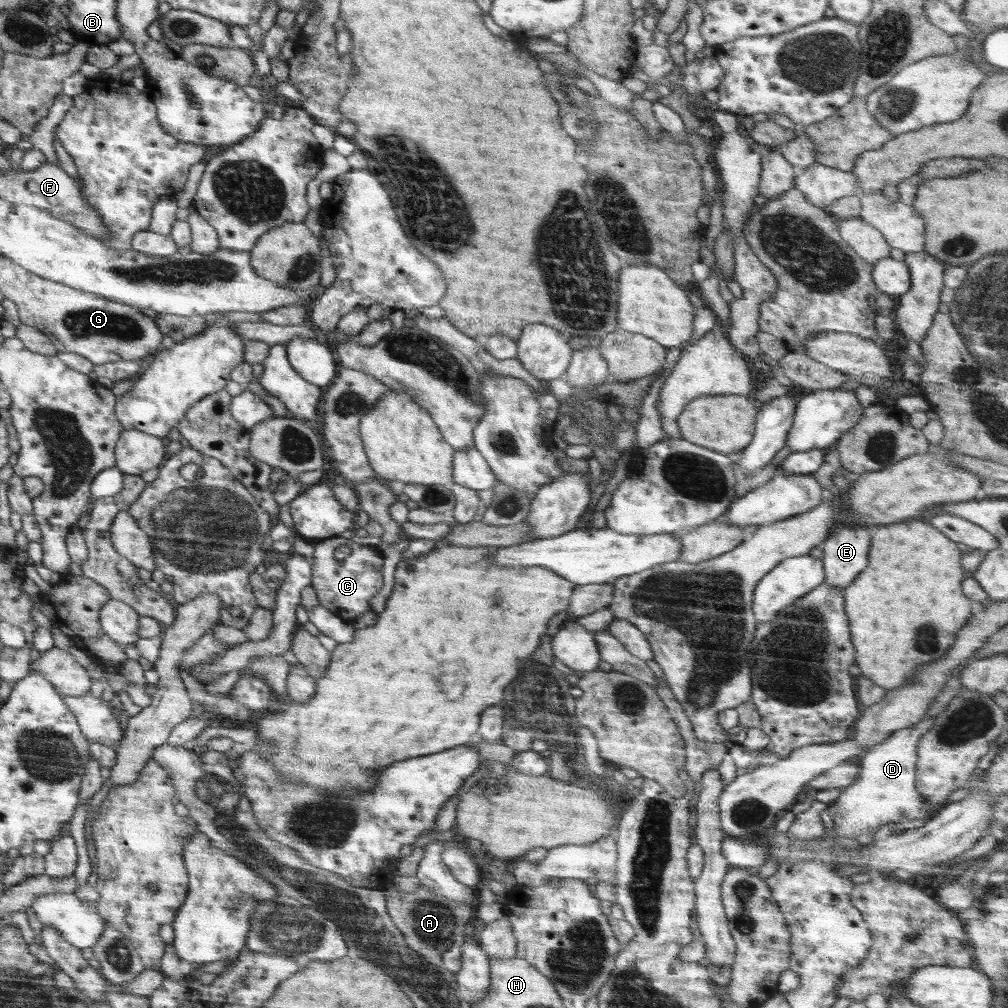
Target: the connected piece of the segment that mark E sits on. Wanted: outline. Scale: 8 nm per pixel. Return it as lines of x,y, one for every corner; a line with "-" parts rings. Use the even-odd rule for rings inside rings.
862,525
834,529
822,542
822,564
829,587
843,590
868,566
871,530

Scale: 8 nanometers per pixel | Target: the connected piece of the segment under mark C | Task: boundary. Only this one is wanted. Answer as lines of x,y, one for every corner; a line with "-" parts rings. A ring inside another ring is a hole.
339,535
316,543
314,548
311,586
316,591
319,605
347,623
353,623
362,617
364,612
371,610
371,598
382,588
383,558
370,546
354,543
351,539
-
342,546
348,546
350,554
337,560
334,558
334,550

